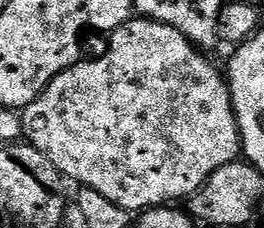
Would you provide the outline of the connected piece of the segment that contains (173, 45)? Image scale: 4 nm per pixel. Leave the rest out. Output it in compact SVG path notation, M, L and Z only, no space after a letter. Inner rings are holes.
M134 16L113 31L108 41L110 47L102 58L91 62L80 60L75 64L74 82L59 80L48 84L42 95L21 111L25 141L40 148L69 181L71 178L79 187L87 186L100 192L100 196L125 210L143 212L181 203L181 198L186 200L197 194L216 168L224 168L224 164L242 154L242 137L230 99L229 81L197 48L189 51L190 58L178 62L179 33L168 24L144 24L141 17ZM189 78L194 86L177 86L177 82L186 82Z

